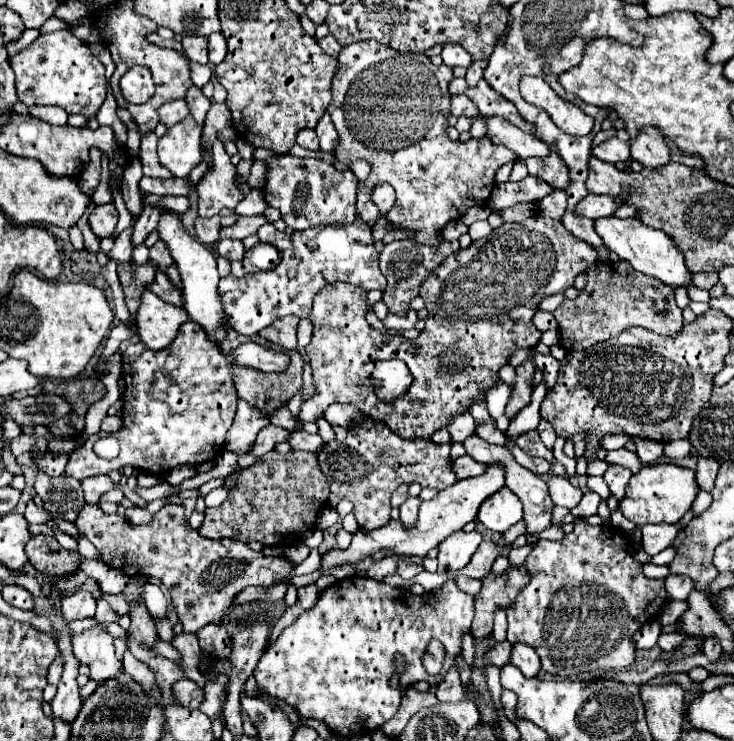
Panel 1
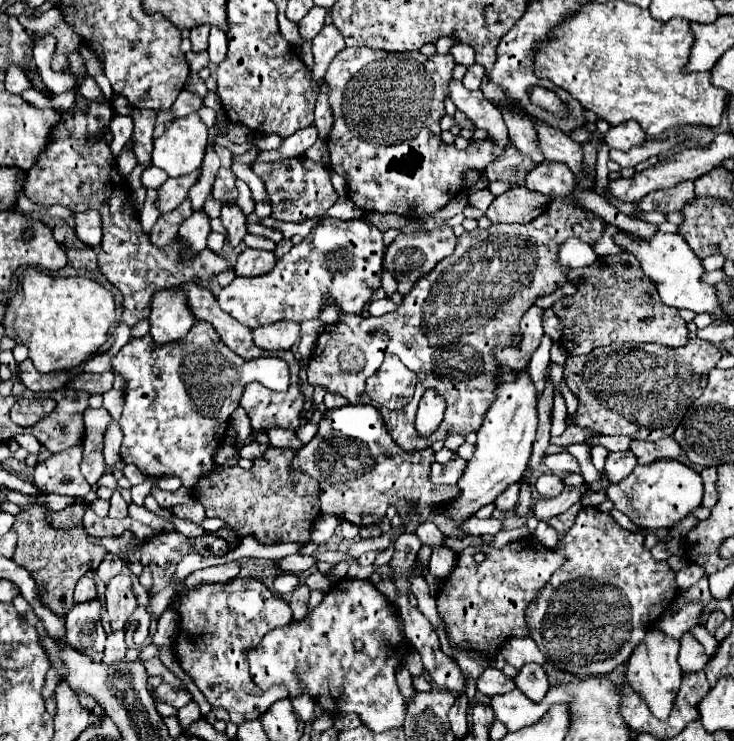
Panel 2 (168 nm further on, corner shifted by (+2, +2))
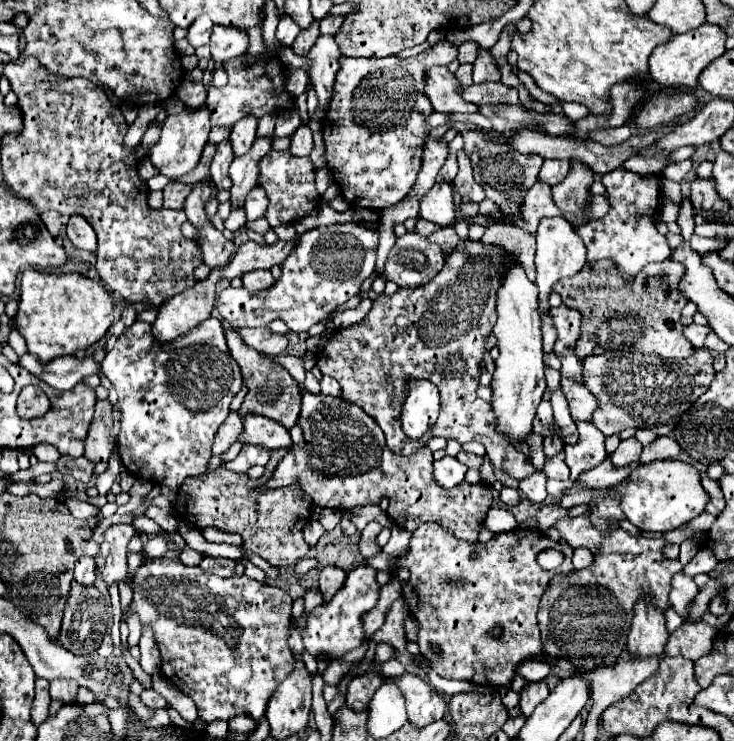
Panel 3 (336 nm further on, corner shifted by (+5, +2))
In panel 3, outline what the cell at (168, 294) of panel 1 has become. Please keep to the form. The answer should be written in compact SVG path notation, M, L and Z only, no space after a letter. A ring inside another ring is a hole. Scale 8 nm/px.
M226 326L224 332L226 332L226 342L230 348L230 354L238 362L242 376L244 376L244 384L248 386L248 394L238 410L238 416L244 418L248 414L262 414L262 416L270 416L270 418L278 420L286 428L292 428L298 422L300 402L302 402L300 386L296 384L296 380L290 376L290 372L282 364L274 362L270 356L262 356L260 352L250 350L250 346L246 346L246 342L236 332L236 328Z

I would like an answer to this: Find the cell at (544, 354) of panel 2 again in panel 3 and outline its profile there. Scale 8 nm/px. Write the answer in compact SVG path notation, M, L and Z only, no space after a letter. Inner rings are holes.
M546 218L546 220L542 220L542 224L538 226L536 240L538 240L538 248L536 248L538 312L540 312L540 318L544 318L544 314L550 312L548 296L552 292L554 282L558 282L560 278L572 276L574 272L580 272L586 266L586 246L582 244L582 238L574 232L574 228L564 218Z

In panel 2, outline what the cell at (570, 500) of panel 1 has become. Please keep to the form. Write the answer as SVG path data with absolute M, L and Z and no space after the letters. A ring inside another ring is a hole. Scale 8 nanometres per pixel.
M545 474L545 476L539 476L539 478L537 478L535 490L539 492L541 498L555 498L555 496L561 494L563 482L561 482L559 476L555 476L555 474Z

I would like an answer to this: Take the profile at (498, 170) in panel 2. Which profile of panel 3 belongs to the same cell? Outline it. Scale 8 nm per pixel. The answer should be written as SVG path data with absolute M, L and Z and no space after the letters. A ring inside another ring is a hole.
M476 130L462 132L462 138L464 138L464 150L472 160L474 180L484 188L486 196L494 200L504 212L518 212L518 200L522 200L530 184L536 182L538 168L542 166L544 158L538 154L516 152L516 148L512 148L510 144L494 144L482 132Z

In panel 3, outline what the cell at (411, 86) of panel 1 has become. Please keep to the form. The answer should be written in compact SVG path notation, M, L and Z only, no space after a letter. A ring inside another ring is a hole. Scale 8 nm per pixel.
M438 42L426 54L406 60L398 56L340 56L340 70L322 134L326 164L350 206L384 210L410 194L422 168L424 142L430 136L426 118L434 112L424 94L426 74L432 66L448 66L452 60L456 60L456 48L448 42Z

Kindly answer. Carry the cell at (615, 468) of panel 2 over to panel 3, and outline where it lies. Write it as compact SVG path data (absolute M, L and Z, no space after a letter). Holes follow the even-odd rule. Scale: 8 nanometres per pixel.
M628 438L628 440L620 442L620 446L616 448L614 454L610 454L610 460L616 468L624 468L624 466L638 462L640 452L642 452L642 444L636 438Z

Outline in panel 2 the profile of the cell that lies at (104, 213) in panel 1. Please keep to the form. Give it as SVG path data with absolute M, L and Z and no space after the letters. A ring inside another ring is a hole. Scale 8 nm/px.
M85 210L75 216L75 234L85 246L101 244L101 216L97 210Z

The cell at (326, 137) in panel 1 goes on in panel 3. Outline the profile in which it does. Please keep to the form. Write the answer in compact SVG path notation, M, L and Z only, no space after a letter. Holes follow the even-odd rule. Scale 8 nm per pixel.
M320 36L316 40L316 44L312 46L312 50L304 56L296 56L290 46L280 48L278 56L286 66L302 68L308 74L308 78L314 84L316 96L318 96L318 118L322 120L328 112L332 86L334 86L334 76L338 72L340 48L334 42L334 36Z

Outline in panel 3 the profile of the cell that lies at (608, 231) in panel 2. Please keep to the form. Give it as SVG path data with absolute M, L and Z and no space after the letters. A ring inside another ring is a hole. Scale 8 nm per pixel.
M616 168L602 178L602 184L606 186L606 198L610 200L612 210L608 212L608 216L576 228L578 236L588 248L588 262L612 258L626 278L634 276L642 270L642 266L650 262L664 262L670 256L670 246L654 226L658 220L656 206L660 202L660 186L656 176L644 178L630 170Z

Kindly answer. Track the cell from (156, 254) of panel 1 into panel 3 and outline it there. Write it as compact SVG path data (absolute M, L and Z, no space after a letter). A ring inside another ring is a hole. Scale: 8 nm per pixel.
M170 182L162 192L164 192L164 208L170 210L184 210L184 200L188 196L188 192L192 190L190 184L178 184L178 182Z

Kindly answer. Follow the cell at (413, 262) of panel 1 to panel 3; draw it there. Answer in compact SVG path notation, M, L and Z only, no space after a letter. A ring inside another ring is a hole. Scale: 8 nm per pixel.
M406 232L402 238L396 238L396 244L392 246L388 260L386 260L386 280L396 282L402 288L416 288L426 284L436 276L436 272L442 268L446 260L446 254L438 244L432 244L426 236L420 236L418 232Z

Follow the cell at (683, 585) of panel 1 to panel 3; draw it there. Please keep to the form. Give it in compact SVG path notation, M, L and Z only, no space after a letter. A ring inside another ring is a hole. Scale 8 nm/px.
M700 548L698 554L684 566L684 574L690 578L694 578L696 574L702 574L702 572L710 574L716 568L716 564L718 564L718 560L714 560L714 554L706 548Z

